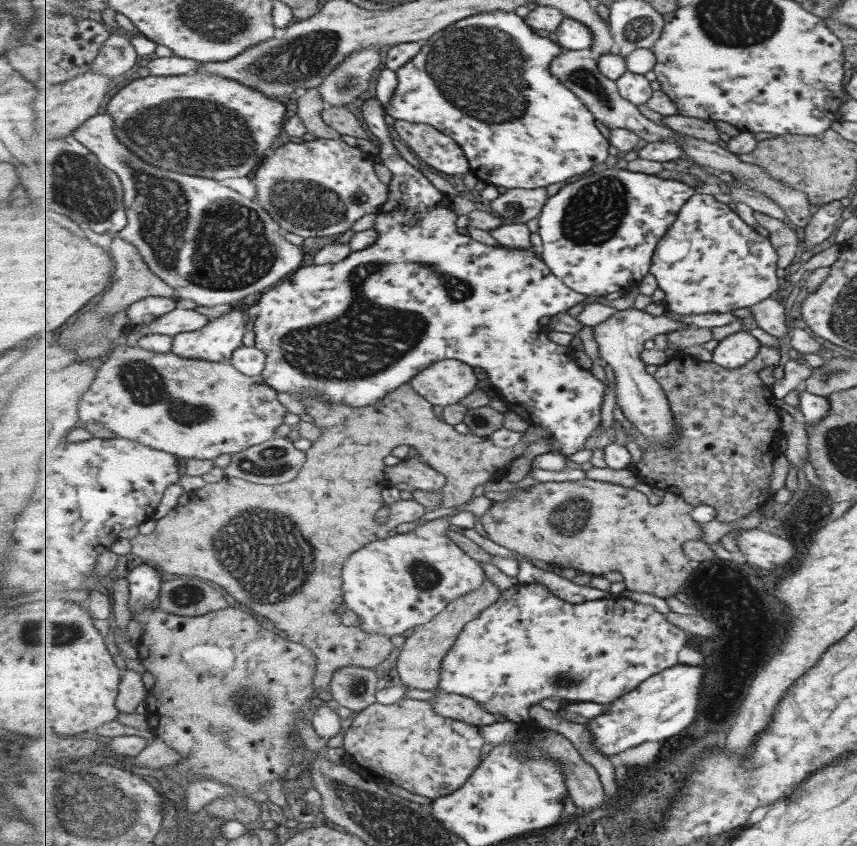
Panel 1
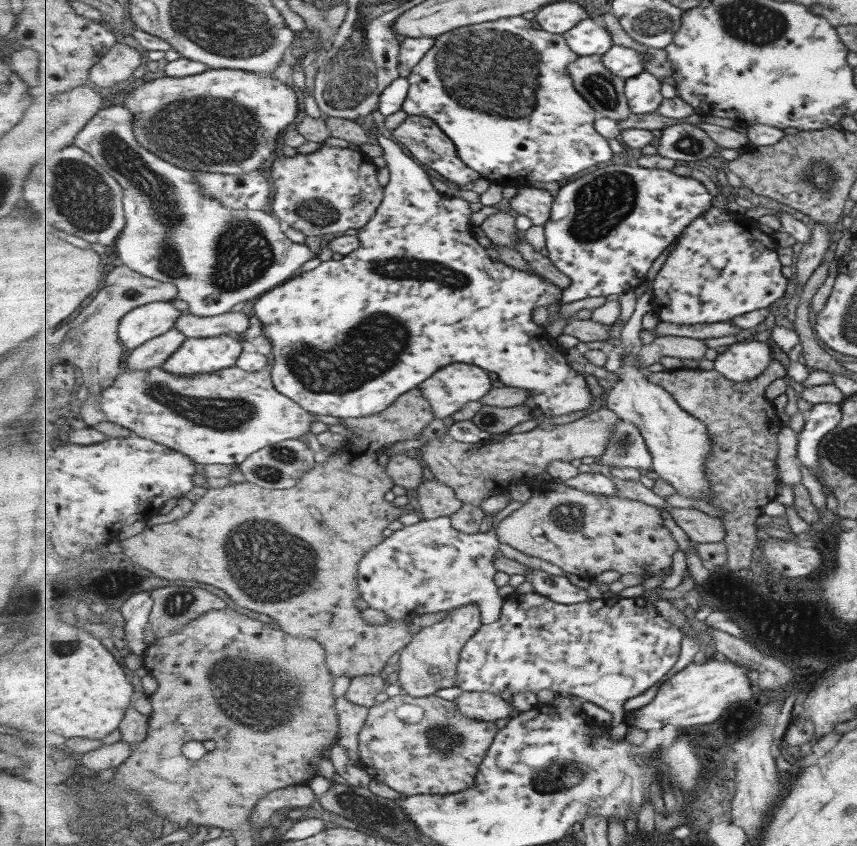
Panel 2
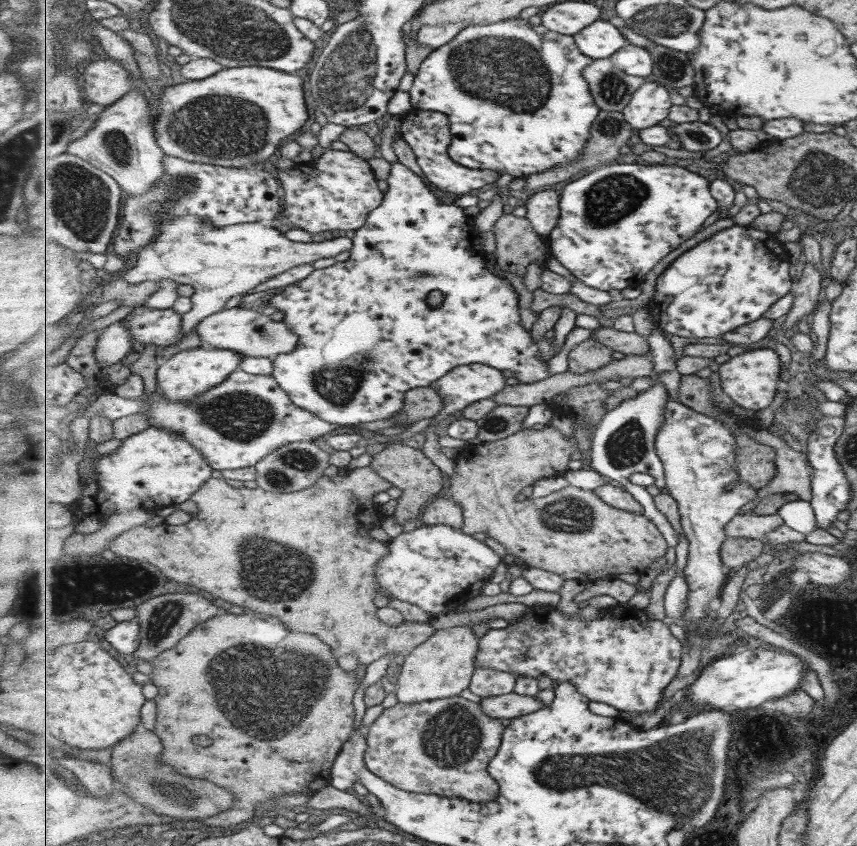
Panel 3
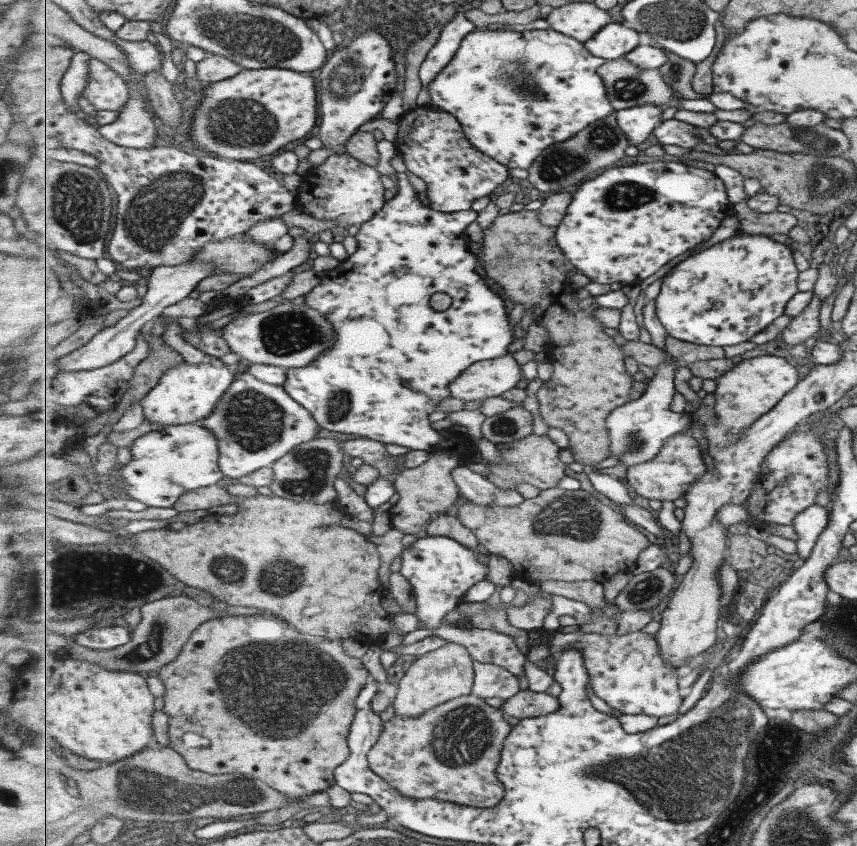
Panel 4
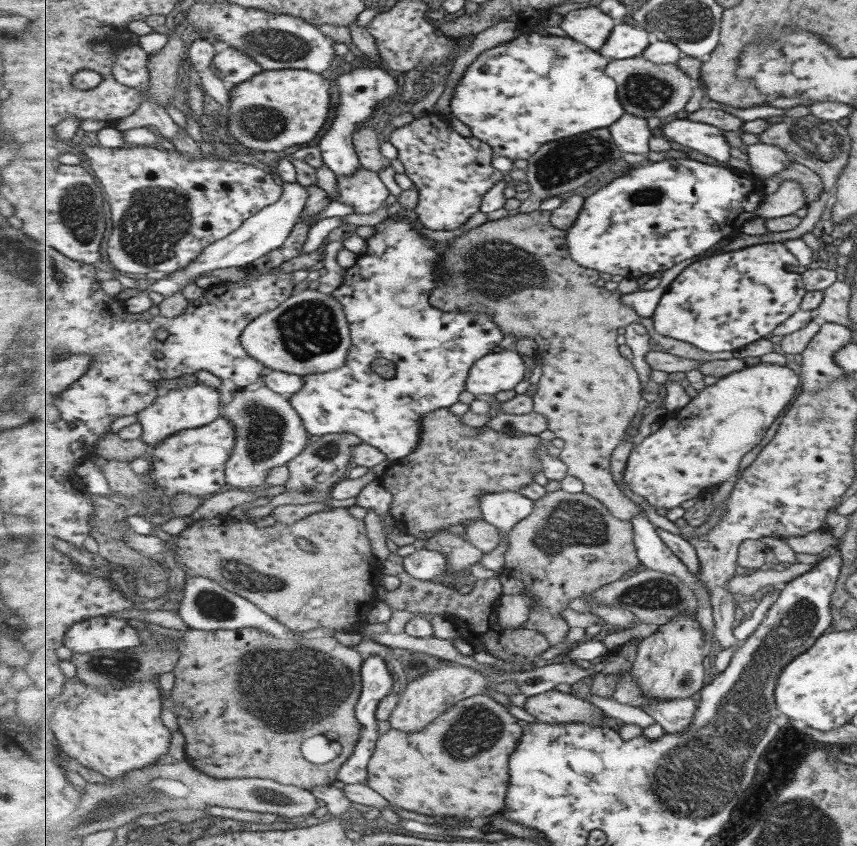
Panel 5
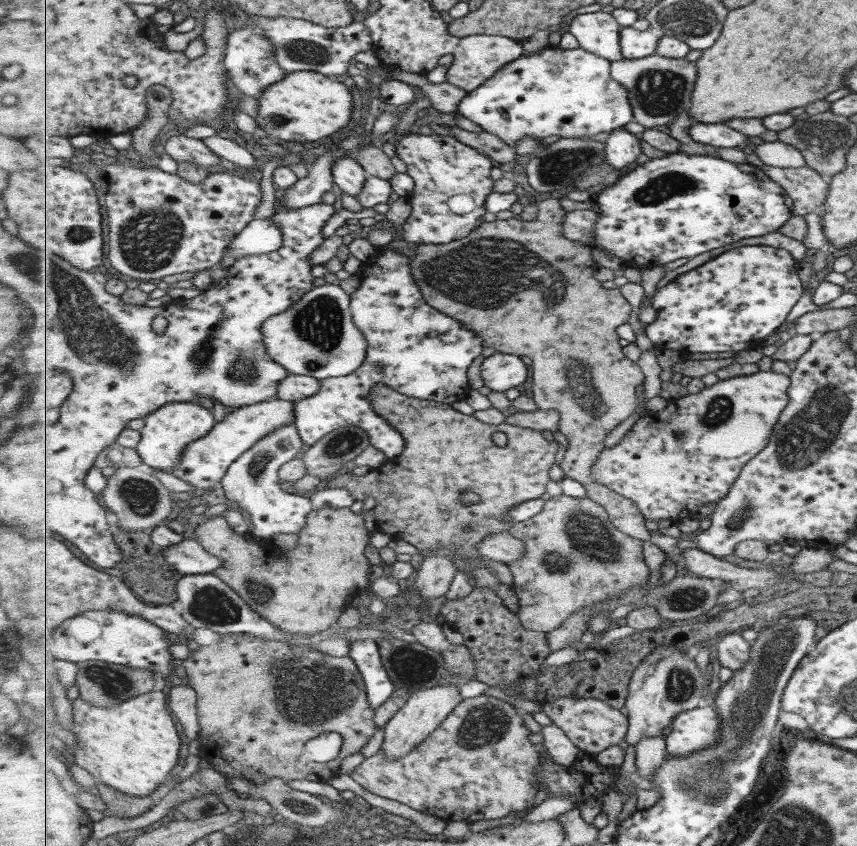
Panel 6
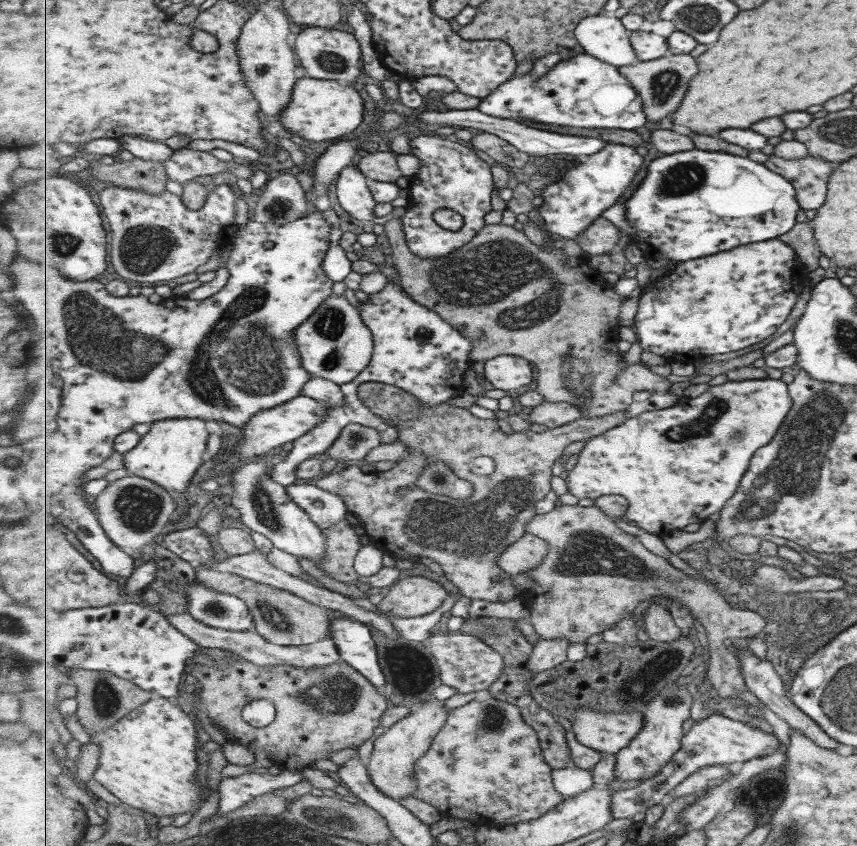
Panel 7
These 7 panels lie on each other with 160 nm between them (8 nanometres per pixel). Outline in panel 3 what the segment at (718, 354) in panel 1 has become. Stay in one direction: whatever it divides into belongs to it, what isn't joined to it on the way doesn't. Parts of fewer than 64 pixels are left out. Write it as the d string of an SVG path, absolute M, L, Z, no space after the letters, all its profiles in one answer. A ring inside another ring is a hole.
M774 348L753 349L731 357L719 366L722 390L740 407L747 410L765 410L777 397L782 386L779 378L781 374L781 360Z

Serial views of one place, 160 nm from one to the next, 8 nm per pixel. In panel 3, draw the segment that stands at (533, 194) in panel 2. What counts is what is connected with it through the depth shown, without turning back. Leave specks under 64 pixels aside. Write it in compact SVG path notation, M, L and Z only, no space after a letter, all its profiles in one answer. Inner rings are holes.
M548 189L531 194L524 205L528 210L526 218L540 235L547 237L557 228L562 209L561 195L555 190Z

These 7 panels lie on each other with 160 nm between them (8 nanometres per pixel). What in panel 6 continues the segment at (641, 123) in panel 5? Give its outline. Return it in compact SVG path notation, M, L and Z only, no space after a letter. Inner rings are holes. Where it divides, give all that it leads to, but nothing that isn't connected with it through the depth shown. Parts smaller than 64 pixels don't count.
M625 128L615 129L607 139L607 162L617 170L633 164L641 152L641 135L635 136Z

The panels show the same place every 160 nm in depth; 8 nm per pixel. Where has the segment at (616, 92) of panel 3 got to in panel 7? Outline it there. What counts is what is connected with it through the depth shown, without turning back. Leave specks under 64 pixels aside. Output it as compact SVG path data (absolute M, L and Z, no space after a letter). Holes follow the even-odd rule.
M667 54L657 60L641 61L618 67L621 75L625 75L638 96L643 100L643 110L649 122L661 122L671 116L681 106L691 80L699 74L700 66L697 59L691 54Z

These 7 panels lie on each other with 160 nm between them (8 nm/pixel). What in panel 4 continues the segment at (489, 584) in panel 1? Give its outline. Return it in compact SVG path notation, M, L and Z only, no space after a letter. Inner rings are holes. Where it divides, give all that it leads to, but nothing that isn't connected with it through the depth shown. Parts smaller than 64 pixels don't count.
M451 640L445 646L418 657L398 686L393 706L395 714L402 717L420 717L430 710L437 709L445 702L473 694L474 661L470 650L467 650L465 645Z

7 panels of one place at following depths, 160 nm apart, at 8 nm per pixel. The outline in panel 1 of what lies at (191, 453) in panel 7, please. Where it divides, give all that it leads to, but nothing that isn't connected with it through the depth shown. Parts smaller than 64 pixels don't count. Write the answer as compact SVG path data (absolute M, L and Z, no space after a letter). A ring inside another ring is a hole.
M239 306L229 307L224 312L212 313L210 324L201 330L181 333L174 336L172 351L183 358L200 358L211 362L229 362L237 349L243 346L243 338L247 332L247 314Z

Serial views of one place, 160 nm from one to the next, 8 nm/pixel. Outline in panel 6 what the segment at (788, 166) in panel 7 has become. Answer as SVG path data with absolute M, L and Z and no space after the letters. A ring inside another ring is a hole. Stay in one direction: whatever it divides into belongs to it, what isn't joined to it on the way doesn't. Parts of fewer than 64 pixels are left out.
M763 164L762 169L786 190L792 200L793 216L819 211L824 204L829 181L813 168L806 165L803 168L779 168Z

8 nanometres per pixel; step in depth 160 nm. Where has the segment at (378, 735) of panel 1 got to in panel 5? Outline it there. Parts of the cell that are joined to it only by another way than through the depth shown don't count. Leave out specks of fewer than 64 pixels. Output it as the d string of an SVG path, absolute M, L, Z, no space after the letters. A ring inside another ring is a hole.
M478 694L477 696L466 698L466 701L462 701L456 706L453 706L446 713L443 713L440 717L437 717L430 725L427 725L425 729L414 733L406 733L402 730L389 729L386 733L381 735L378 740L375 752L371 757L368 764L369 782L368 786L373 791L377 792L383 798L385 798L391 805L401 807L411 812L417 812L426 814L431 817L457 817L459 819L477 818L477 816L494 816L501 814L502 810L506 806L507 790L510 786L510 758L513 756L515 749L518 748L522 742L524 728L519 726L517 722L519 718L513 716L508 708L505 708L502 703L499 703L497 699L487 694Z

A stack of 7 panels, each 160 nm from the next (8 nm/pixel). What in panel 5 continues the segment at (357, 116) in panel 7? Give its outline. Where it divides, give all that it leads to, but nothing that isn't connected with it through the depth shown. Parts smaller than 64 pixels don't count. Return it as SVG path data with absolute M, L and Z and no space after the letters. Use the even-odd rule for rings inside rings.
M301 69L268 70L256 75L229 91L229 104L223 109L228 118L226 130L239 145L281 152L319 136L331 114L331 82L319 73Z

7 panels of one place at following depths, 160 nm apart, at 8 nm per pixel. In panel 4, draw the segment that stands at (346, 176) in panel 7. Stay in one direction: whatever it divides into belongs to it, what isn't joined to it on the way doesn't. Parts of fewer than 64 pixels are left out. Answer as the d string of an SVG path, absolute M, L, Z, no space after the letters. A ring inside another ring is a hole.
M364 30L347 47L334 48L320 72L319 78L315 78L320 108L319 139L330 155L347 153L346 146L359 126L377 118L396 94L399 78L393 48L381 32Z

